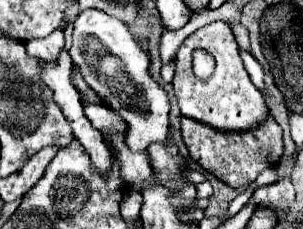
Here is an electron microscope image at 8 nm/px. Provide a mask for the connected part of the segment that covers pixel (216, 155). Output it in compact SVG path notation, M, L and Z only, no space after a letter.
M181 118L181 132L191 158L231 188L249 186L265 168L277 166L285 152L283 130L271 118L263 122L263 130L255 130L255 134L243 134L243 138L227 138L227 134L215 134L215 130L207 130L207 126L199 126L199 122L191 122L189 118Z

